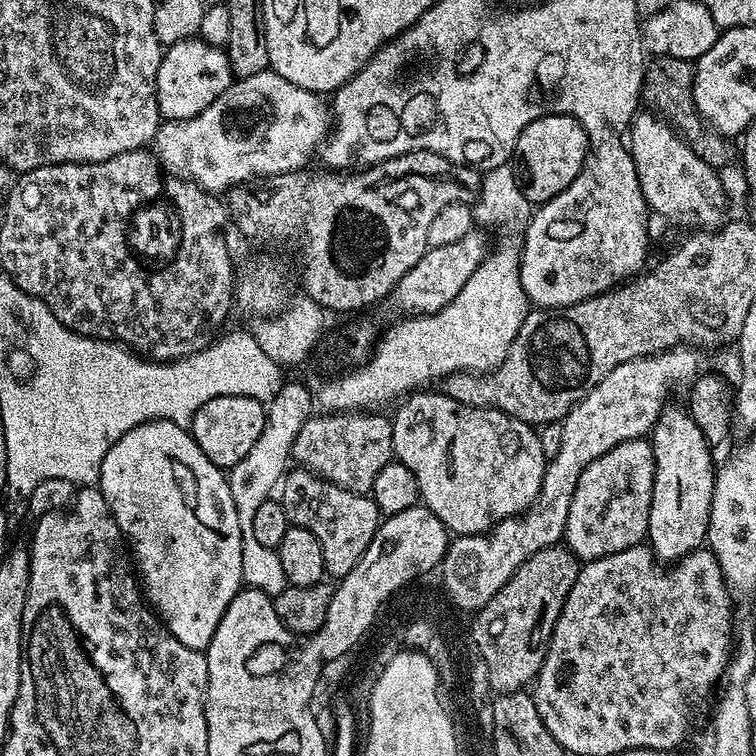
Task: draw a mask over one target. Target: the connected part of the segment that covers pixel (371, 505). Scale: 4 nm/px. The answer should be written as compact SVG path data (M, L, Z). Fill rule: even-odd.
M299 466L283 477L278 499L284 505L289 525L310 530L320 539L324 571L329 577L350 574L380 528L382 513L371 495L346 490Z

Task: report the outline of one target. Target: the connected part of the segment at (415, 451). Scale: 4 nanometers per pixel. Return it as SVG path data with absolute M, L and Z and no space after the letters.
M420 390L415 394L409 395L407 397L409 400L397 410L396 416L393 415L391 417L392 450L395 459L404 464L406 470L410 470L410 474L414 474L414 478L418 482L418 490L420 491L420 500L423 507L431 510L444 523L444 527L448 529L449 533L456 536L479 536L495 528L503 520L508 520L512 516L519 516L527 512L535 500L540 497L540 487L544 477L546 457L542 454L542 442L540 441L539 431L533 425L522 422L510 414L499 412L497 408L479 408L473 404L463 404L454 398L445 396L443 391L440 390L436 390L436 392L424 391Z

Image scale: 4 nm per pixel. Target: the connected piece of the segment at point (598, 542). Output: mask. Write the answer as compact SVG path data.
M647 439L631 440L614 446L614 450L606 450L586 470L582 470L582 478L578 478L578 486L574 490L574 498L570 502L570 514L566 514L563 543L576 555L577 560L587 562L606 558L610 554L618 554L630 546L641 543L647 537L650 522L650 502L654 498L654 454L652 445Z

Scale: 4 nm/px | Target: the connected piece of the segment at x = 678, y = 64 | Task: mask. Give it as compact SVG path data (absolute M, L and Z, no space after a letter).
M669 56L651 57L644 70L642 100L649 109L655 110L661 117L680 116L679 131L694 150L694 154L698 154L698 158L702 158L702 162L706 162L712 168L723 170L727 164L732 164L735 160L737 163L738 148L737 145L736 148L732 145L735 143L729 137L721 136L713 128L707 127L704 121L700 119L700 115L696 113L694 94L692 93L695 73L693 61L670 58Z

